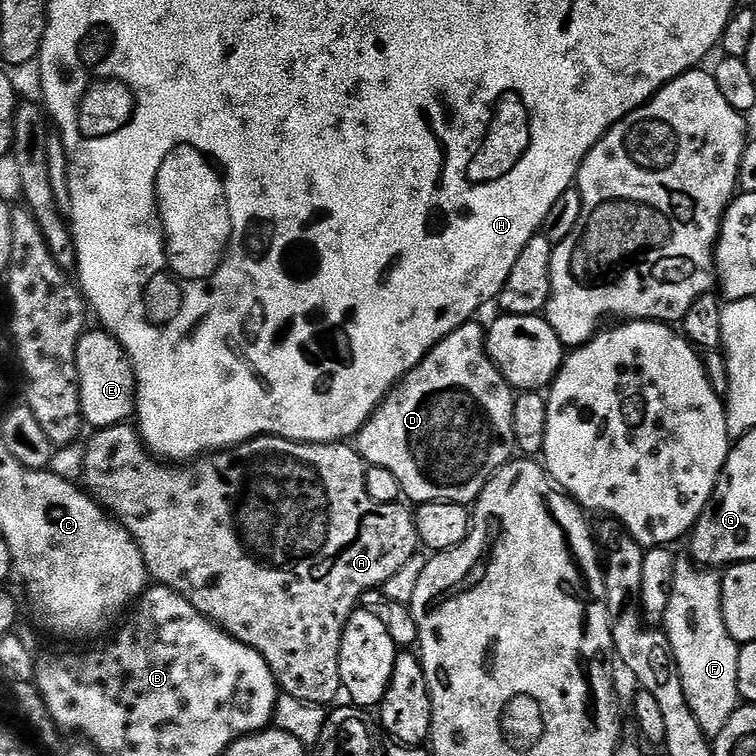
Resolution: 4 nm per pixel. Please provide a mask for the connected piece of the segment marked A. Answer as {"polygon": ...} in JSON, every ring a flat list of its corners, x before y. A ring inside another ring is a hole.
{"polygon":[[131,423,115,424,91,434,93,436,89,438,88,444,83,445,83,487,105,512,115,517,132,535,132,539,140,547,149,577,157,585,173,588,175,592,182,594,182,598,186,598,186,602,190,602,194,610,218,625,223,632,229,632,238,642,258,650,258,654,266,658,283,695,293,696,308,704,331,705,331,700,342,692,338,666,342,630,350,614,356,611,360,595,369,592,371,588,380,588,387,580,394,578,394,574,398,574,398,570,402,570,402,566,406,566,406,562,410,562,410,558,417,555,421,547,413,509,403,508,403,503,400,502,374,502,374,498,366,494,366,465,359,451,348,442,303,444,281,436,262,435,237,444,234,448,225,448,222,452,209,452,183,466,173,466,171,463,161,462,144,447,139,431]]}

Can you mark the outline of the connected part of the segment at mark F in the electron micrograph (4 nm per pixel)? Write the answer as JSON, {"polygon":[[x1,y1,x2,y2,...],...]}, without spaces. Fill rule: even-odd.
{"polygon":[[681,559,676,566,673,578,673,590,666,606,663,631,670,638,670,646,674,650,674,658,678,662,678,670,682,674,682,686,686,690,686,702,690,702,690,710,694,710,694,718,702,726,709,738,714,738,730,722,741,703,738,690,738,654,740,645,726,630,726,622,722,614,722,576,719,571,701,566,691,559]]}

